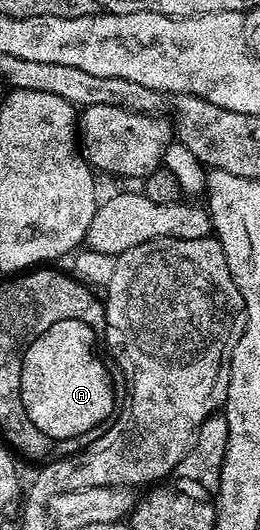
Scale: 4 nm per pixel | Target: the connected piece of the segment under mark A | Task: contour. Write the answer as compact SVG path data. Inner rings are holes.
M65 319L56 321L56 325L44 329L44 333L40 333L40 337L36 337L36 341L32 341L24 353L22 372L20 373L20 393L24 401L24 409L28 409L28 417L32 417L32 425L36 425L36 429L40 429L40 433L44 433L48 438L51 435L73 435L75 438L81 431L86 431L86 427L90 427L90 423L99 424L98 419L102 419L102 415L106 415L106 411L114 415L110 409L110 387L106 387L106 374L104 373L107 364L94 352L94 339L96 339L96 332L88 325L84 325L84 321Z

